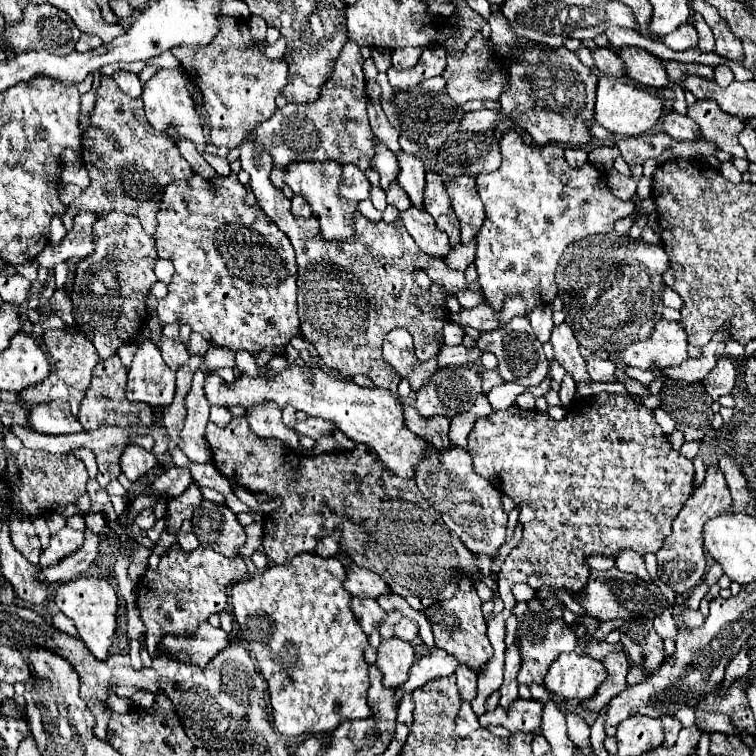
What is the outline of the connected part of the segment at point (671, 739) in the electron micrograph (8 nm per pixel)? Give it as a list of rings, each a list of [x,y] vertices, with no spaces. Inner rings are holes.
[[[665,715],[665,717],[661,717],[661,721],[665,725],[665,747],[671,747],[671,745],[675,745],[677,735],[679,735],[679,731],[681,731],[683,725],[673,715]]]

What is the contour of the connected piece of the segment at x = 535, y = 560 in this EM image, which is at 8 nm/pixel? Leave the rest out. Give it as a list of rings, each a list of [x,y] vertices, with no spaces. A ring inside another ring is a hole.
[[[603,393],[579,399],[579,403],[569,407],[563,421],[555,421],[547,413],[539,413],[535,409],[519,409],[517,405],[511,405],[509,409],[497,411],[475,423],[469,435],[469,455],[473,457],[475,471],[515,501],[523,527],[523,537],[505,559],[497,579],[504,609],[488,622],[487,636],[494,655],[485,665],[483,675],[479,675],[479,693],[471,703],[475,715],[483,715],[487,697],[501,687],[506,650],[505,622],[516,604],[512,595],[513,585],[527,583],[533,589],[561,587],[577,593],[591,573],[587,557],[615,557],[623,549],[633,549],[639,555],[657,553],[665,537],[671,533],[671,523],[681,511],[681,505],[685,505],[685,501],[693,495],[695,469],[689,459],[671,449],[671,443],[657,425],[653,411],[635,403],[631,393]]]

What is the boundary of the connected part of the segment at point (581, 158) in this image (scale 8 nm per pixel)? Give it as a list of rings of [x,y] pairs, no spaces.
[[[567,147],[567,149],[565,149],[565,161],[567,161],[571,167],[585,165],[585,163],[587,163],[587,151],[585,151],[585,149]]]

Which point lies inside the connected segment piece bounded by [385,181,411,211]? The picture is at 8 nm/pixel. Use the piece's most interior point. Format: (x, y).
(396, 196)

